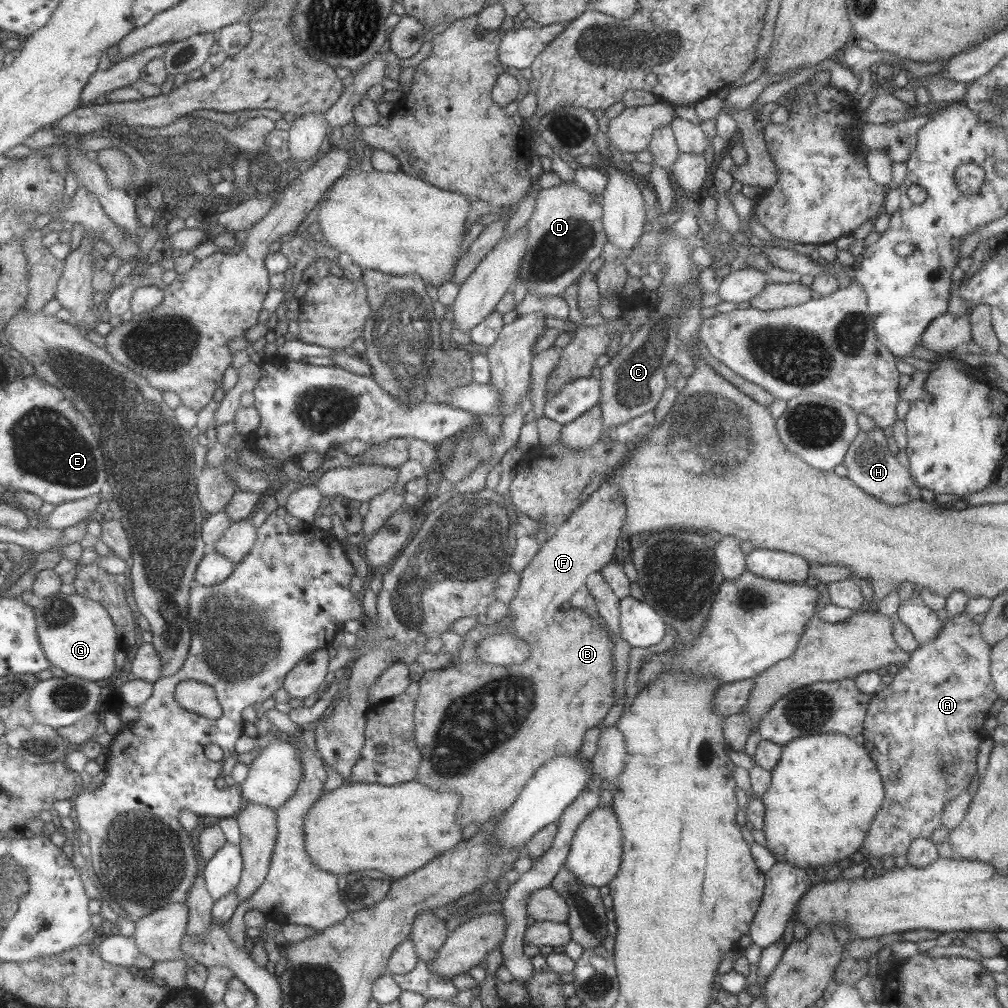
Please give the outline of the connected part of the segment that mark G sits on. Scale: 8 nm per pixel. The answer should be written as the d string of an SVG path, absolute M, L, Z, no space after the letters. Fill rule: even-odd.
M55 591L31 603L37 638L51 665L67 675L103 682L114 678L113 654L120 648L113 621L108 612L94 600Z

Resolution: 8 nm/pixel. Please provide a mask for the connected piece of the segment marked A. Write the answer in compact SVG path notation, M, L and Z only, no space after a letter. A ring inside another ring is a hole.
M964 610L959 614L948 615L947 620L941 625L940 631L935 633L935 638L920 644L913 652L908 653L908 655L908 661L905 661L901 669L898 669L897 674L890 679L886 679L883 688L877 688L876 691L871 694L869 702L867 703L865 718L863 719L862 727L864 731L860 739L868 751L867 754L869 754L869 758L873 760L873 764L875 768L877 768L884 790L884 799L881 807L870 823L869 831L867 831L862 845L859 850L857 850L857 854L862 854L865 863L867 863L870 858L881 859L883 856L891 856L894 859L896 856L905 855L913 839L930 839L931 832L940 827L943 807L945 807L947 802L952 798L963 793L976 774L975 758L979 752L979 744L988 737L982 727L983 721L989 716L991 704L998 698L993 688L990 675L990 646L986 645L986 642L981 636L980 624L975 623L972 616Z

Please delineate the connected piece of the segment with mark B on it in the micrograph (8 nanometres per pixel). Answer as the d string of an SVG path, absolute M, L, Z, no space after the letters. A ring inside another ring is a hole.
M575 607L561 609L554 614L553 620L544 629L520 639L529 647L529 656L521 664L499 666L481 662L457 663L439 670L426 670L418 680L418 695L414 699L413 711L415 745L421 754L417 780L429 786L431 790L458 794L460 802L455 822L463 830L473 822L478 827L487 822L491 816L502 815L513 804L537 768L551 758L575 756L581 747L583 732L591 726L598 727L614 702L616 672L611 656L613 643L597 619ZM497 720L499 720L499 740L493 738L493 746L489 752L489 736L497 736ZM465 740L477 742L479 746L465 746Z

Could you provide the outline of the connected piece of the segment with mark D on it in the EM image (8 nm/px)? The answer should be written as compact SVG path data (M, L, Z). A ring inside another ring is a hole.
M561 182L555 186L539 189L535 197L533 214L526 222L526 245L521 265L517 267L517 278L526 280L527 294L533 296L558 296L575 283L581 274L588 271L589 263L600 255L601 247L607 241L602 227L602 197L583 190L574 183Z

